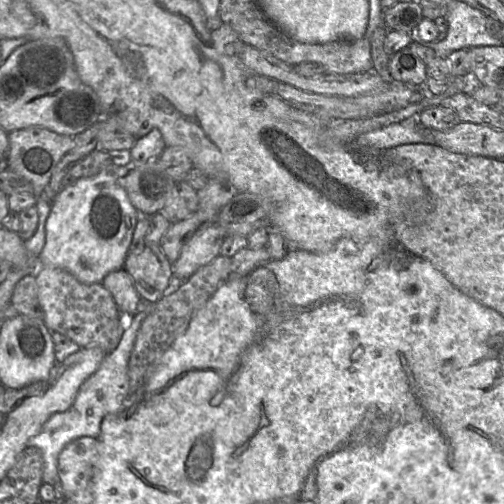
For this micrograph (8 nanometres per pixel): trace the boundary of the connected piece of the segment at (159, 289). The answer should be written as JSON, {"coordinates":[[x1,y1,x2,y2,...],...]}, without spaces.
{"coordinates":[[158,248,129,252,123,269,131,276,142,303,156,303,172,285,172,263]]}

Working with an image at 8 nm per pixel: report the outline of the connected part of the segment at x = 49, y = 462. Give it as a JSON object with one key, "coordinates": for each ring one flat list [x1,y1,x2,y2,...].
{"coordinates":[[142,307,136,314,131,315,127,324,125,323,125,330,118,346,106,354,97,371,81,385,72,405,64,412,53,414,44,424,41,432,29,440,28,446,38,448,43,455,43,484,53,484,58,488,58,458,62,449,69,442,81,437,97,439,104,417,123,409,129,395,128,363,144,316,145,311]]}

